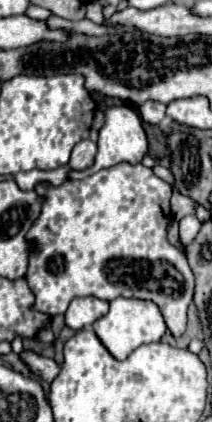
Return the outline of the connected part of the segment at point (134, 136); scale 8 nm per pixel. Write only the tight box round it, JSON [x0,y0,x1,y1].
[69,106,148,180]

